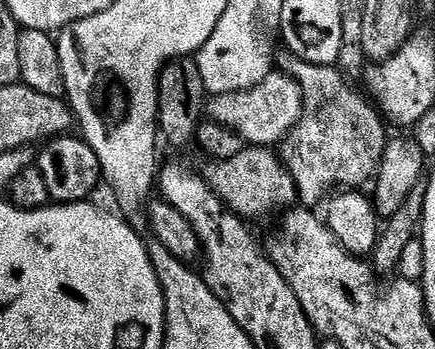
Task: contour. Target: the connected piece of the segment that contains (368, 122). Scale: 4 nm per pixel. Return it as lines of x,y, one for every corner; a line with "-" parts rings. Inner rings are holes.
290,54
278,57
277,64
298,82
303,95
301,118
281,145
283,164
295,183
298,203
322,205
336,190
362,189
362,184
376,175
389,139
389,128
379,109
338,72
338,67
310,64

